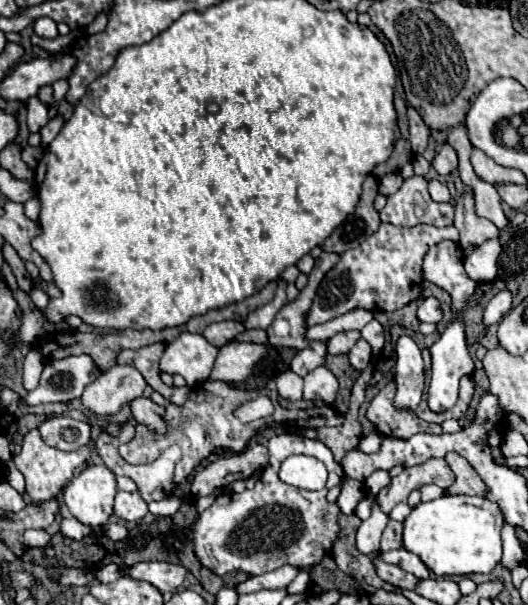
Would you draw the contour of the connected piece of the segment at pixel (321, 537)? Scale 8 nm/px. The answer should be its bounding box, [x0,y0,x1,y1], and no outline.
[193,433,343,575]

